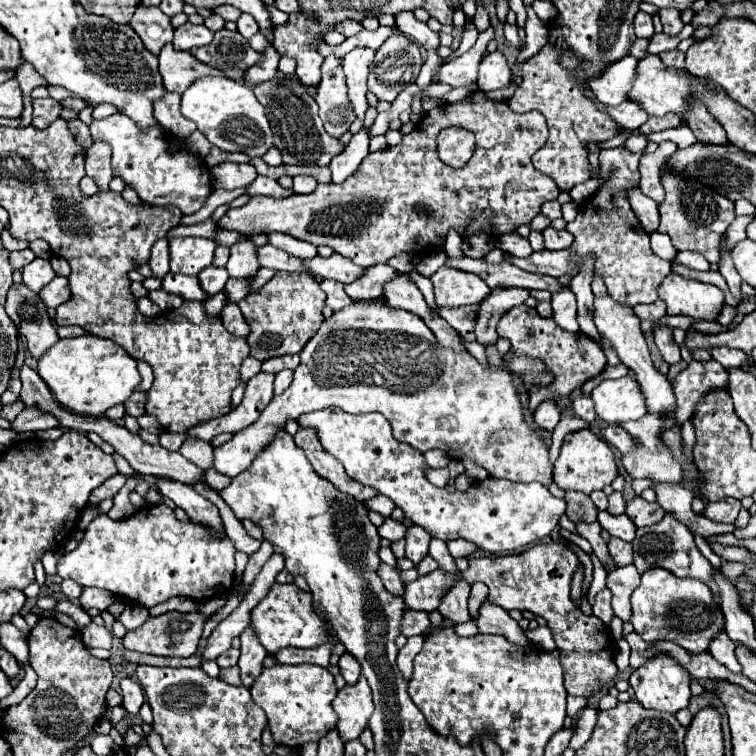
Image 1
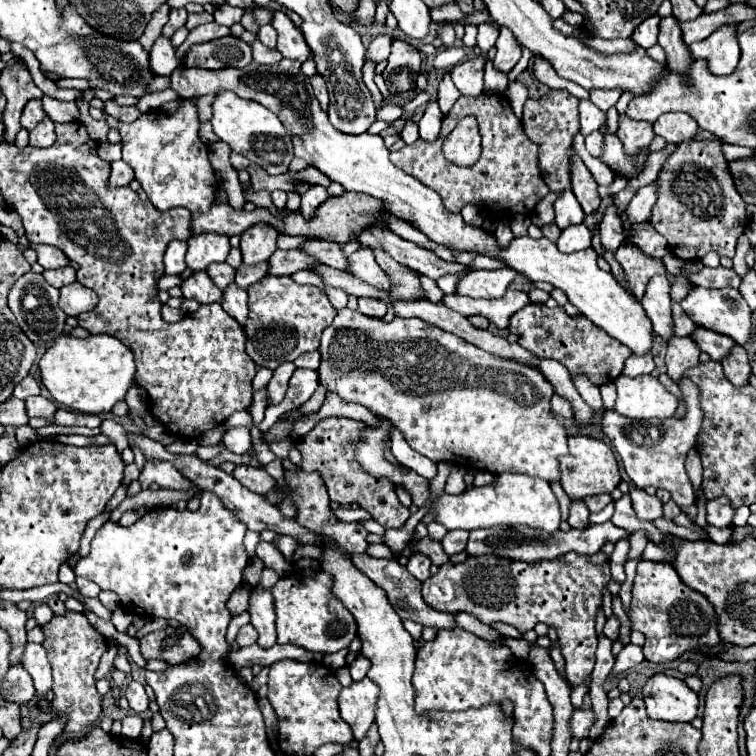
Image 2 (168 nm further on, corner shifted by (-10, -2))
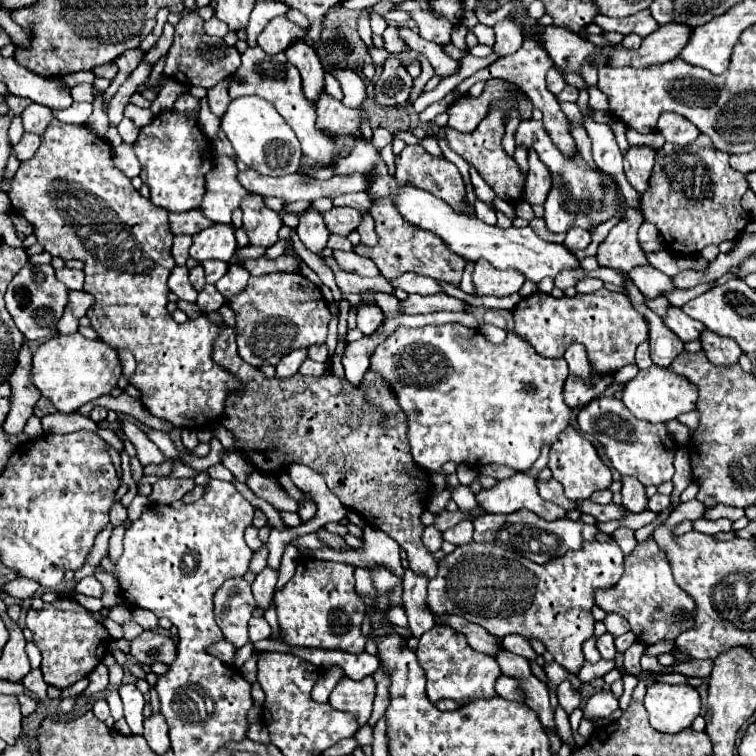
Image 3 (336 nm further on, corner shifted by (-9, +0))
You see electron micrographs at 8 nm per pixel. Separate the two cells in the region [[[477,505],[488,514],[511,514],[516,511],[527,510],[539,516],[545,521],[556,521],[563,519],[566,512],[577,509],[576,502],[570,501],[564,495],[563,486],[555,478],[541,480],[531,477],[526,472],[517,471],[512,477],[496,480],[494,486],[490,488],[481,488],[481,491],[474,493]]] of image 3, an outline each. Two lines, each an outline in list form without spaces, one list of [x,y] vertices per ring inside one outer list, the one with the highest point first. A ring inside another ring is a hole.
[[[517,471],[512,477],[496,480],[494,486],[474,493],[477,505],[488,514],[511,514],[527,510],[545,521],[556,521],[566,516],[565,509],[545,501],[539,494],[538,478]]]
[[[538,478],[539,494],[545,501],[553,502],[555,505],[562,507],[566,512],[577,509],[576,502],[570,501],[564,495],[563,486],[555,478],[541,480]]]

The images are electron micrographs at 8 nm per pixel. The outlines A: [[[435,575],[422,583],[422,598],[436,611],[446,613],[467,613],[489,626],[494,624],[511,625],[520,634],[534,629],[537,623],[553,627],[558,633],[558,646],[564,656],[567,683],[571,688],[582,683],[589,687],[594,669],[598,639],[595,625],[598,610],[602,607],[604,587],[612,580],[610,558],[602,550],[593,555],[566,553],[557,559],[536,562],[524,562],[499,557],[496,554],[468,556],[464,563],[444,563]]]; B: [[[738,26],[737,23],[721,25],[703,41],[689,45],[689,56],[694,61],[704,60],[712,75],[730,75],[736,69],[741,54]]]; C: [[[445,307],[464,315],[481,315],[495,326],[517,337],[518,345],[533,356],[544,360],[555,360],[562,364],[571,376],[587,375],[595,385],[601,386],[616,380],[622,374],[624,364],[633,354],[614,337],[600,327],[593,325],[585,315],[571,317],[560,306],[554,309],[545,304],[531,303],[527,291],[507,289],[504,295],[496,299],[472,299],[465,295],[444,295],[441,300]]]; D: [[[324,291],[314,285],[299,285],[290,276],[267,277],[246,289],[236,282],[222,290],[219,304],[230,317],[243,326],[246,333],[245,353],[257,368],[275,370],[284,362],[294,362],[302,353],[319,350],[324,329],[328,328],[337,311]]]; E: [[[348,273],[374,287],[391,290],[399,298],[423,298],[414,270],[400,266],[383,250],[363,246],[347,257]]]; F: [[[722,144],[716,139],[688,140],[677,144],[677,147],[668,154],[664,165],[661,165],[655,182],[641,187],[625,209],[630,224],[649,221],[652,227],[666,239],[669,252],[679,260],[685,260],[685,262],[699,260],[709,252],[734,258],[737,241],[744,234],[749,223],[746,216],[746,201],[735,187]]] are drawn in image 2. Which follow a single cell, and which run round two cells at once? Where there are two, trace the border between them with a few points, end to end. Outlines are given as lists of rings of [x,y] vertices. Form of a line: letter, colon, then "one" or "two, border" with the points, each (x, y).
A: one
B: one
C: two, border (530, 302), (522, 306), (508, 320), (507, 330)
D: two, border (246, 289), (248, 313), (244, 325)
E: two, border (371, 248), (374, 259), (393, 282), (391, 290)
F: two, border (654, 182), (656, 186), (656, 200), (651, 206), (649, 220)

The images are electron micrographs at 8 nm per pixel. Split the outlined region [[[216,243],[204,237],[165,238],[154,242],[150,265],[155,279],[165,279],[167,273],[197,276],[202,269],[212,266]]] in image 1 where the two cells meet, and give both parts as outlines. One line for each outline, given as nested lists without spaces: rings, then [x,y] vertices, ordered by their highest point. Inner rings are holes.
[[[176,237],[169,240],[169,273],[197,276],[202,269],[212,266],[216,243],[204,237]]]
[[[163,238],[154,242],[151,249],[150,260],[147,261],[155,279],[165,279],[169,273],[169,240]]]

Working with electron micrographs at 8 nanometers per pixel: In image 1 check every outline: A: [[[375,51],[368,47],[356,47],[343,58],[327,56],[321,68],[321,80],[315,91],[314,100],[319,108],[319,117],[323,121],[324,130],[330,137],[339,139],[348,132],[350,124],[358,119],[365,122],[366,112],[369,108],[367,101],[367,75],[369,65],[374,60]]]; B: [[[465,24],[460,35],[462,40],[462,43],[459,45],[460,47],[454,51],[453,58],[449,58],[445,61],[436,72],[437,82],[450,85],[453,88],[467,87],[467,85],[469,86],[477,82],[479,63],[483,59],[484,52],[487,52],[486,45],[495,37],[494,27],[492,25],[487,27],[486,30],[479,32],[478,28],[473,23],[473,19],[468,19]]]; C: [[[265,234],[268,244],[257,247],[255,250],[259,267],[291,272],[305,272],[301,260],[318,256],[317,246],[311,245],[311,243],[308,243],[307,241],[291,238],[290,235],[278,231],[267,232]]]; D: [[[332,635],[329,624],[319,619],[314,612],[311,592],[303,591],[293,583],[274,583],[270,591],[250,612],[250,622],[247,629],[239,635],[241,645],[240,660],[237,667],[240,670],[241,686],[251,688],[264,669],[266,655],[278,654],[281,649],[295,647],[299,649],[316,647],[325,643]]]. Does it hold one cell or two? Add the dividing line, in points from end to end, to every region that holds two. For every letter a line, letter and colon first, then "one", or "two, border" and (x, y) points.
A: two, border (343, 58), (342, 74), (346, 82), (350, 110), (355, 118)
B: two, border (479, 32), (470, 48), (453, 57)
C: two, border (268, 244), (281, 248), (301, 259)
D: two, border (249, 625), (259, 644), (268, 653)

